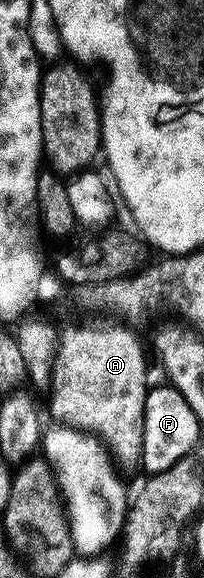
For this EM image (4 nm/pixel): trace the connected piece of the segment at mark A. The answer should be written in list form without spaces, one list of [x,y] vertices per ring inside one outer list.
[[[123,327],[64,328],[59,333],[50,388],[53,421],[95,436],[121,469],[141,463],[144,407],[150,387],[144,348],[132,333],[135,331]]]

